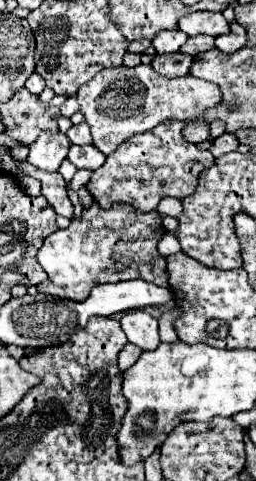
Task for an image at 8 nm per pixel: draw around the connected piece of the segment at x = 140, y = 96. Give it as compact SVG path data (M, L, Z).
M138 65L138 67L116 67L100 71L88 83L84 83L76 99L80 103L80 111L86 123L92 129L94 147L100 149L104 155L112 155L112 151L130 139L136 133L144 133L166 119L178 119L184 125L184 137L190 143L200 143L208 139L208 125L198 119L206 109L216 107L222 103L222 91L218 85L208 81L200 81L196 77L184 75L176 79L166 79L158 75L152 65Z

